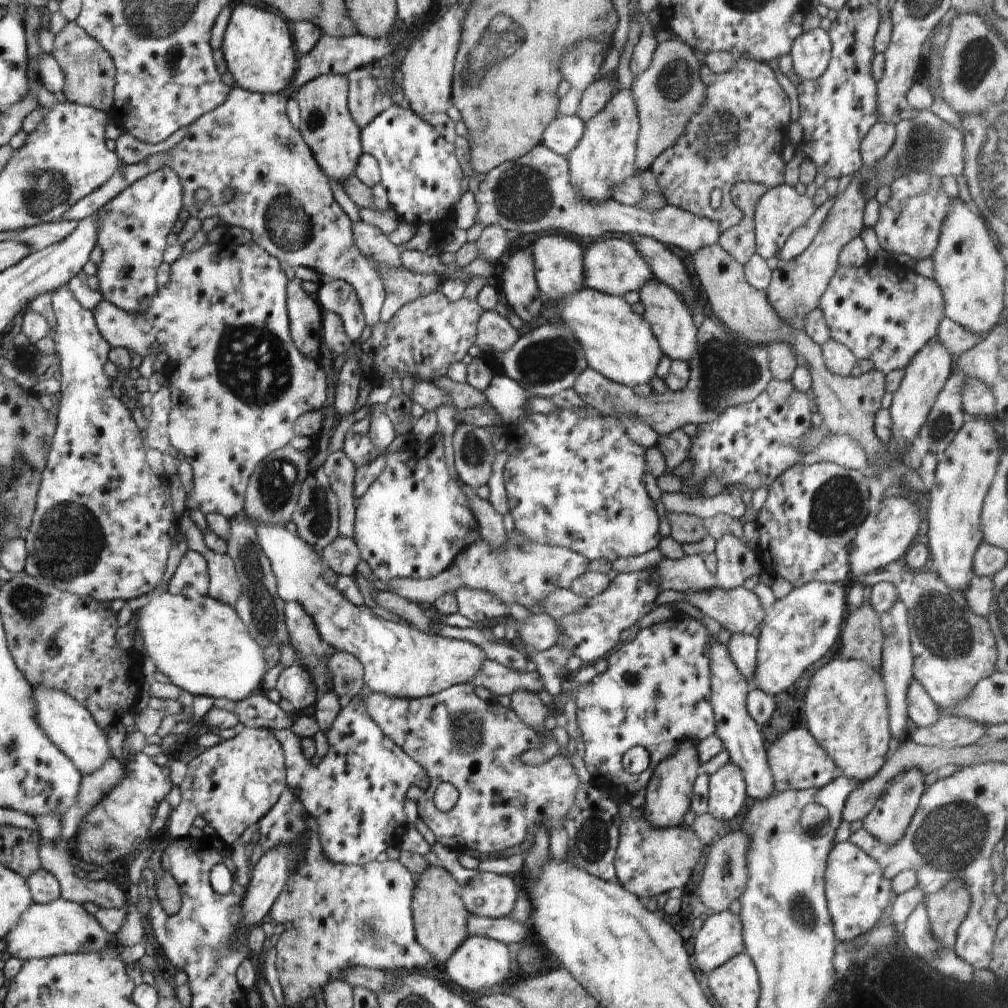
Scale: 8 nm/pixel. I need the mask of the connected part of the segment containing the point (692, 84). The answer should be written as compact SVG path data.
M678 38L661 41L655 49L650 67L638 77L630 90L639 119L636 169L649 171L656 158L677 144L689 121L705 100L707 86L699 77L701 66L694 50Z

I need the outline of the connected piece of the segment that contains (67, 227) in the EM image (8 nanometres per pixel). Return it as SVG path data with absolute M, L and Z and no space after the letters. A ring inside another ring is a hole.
M61 220L56 223L43 223L30 229L21 229L13 238L25 243L32 253L45 250L47 247L62 243L78 227L76 220Z

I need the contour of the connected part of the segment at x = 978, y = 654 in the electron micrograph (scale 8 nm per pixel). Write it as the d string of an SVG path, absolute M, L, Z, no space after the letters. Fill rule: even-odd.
M902 570L894 574L884 571L868 574L866 580L870 586L888 580L896 588L899 600L908 610L913 676L938 707L950 709L964 701L980 680L996 671L997 649L988 619L974 614L964 594L952 592L934 570Z

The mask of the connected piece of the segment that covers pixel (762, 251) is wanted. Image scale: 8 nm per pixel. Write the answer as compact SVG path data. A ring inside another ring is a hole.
M786 184L769 189L755 209L755 252L765 261L778 256L792 232L804 227L817 208L813 198L798 194L795 188Z

